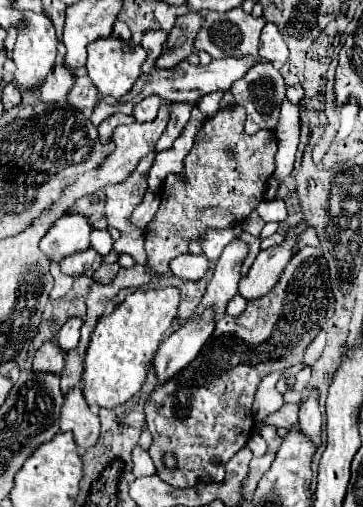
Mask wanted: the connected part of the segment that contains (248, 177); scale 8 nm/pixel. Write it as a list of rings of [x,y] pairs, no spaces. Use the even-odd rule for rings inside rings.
[[[243,106],[221,108],[215,116],[207,118],[205,124],[199,128],[191,152],[185,156],[185,174],[187,182],[179,180],[177,176],[167,176],[163,188],[159,192],[161,204],[155,218],[147,224],[145,230],[145,252],[147,262],[135,264],[133,268],[121,268],[117,278],[107,284],[91,284],[87,294],[87,320],[81,328],[79,346],[67,352],[65,368],[61,372],[61,390],[67,394],[75,384],[81,382],[83,376],[83,358],[89,346],[91,332],[105,312],[105,306],[115,298],[115,294],[123,288],[139,288],[149,284],[151,278],[163,276],[169,270],[169,264],[179,254],[187,254],[187,244],[197,240],[205,234],[207,228],[227,228],[235,222],[245,220],[257,204],[263,200],[265,182],[275,172],[275,152],[277,152],[277,138],[271,130],[259,130],[253,136],[243,132],[245,124],[245,110]]]

